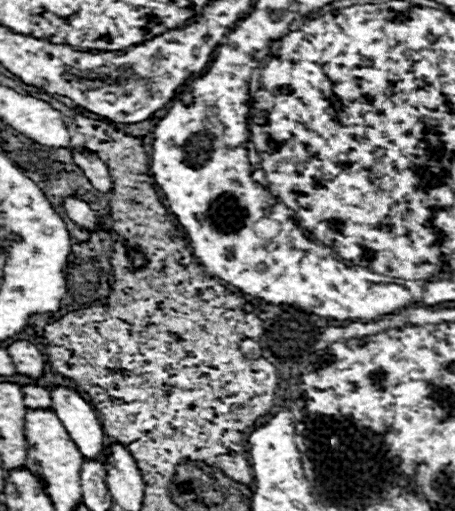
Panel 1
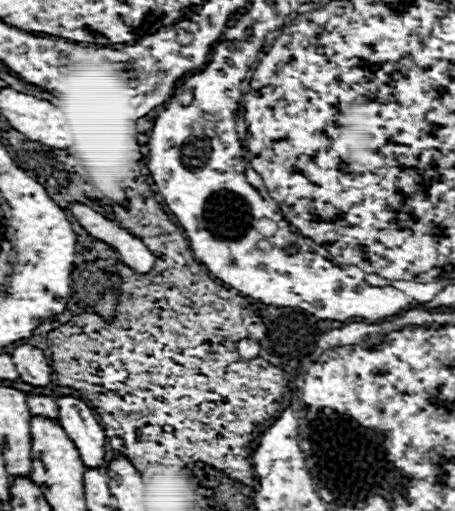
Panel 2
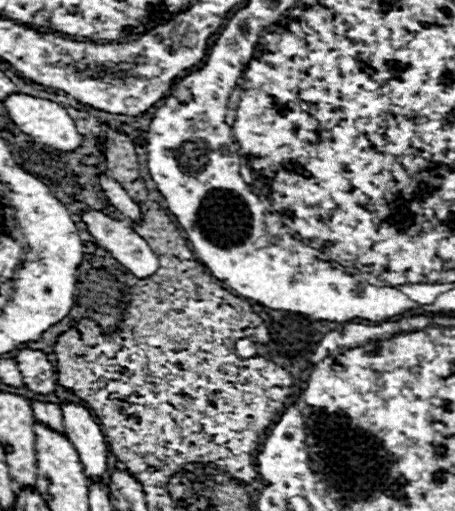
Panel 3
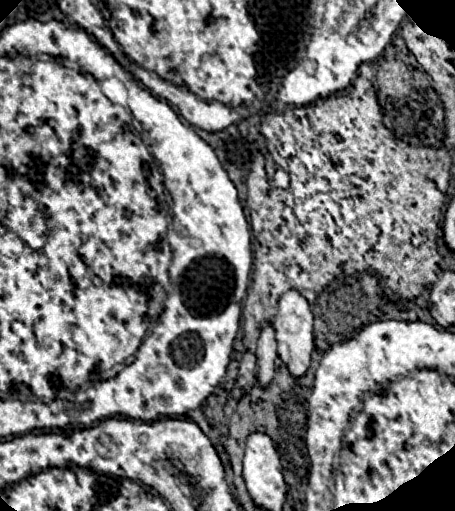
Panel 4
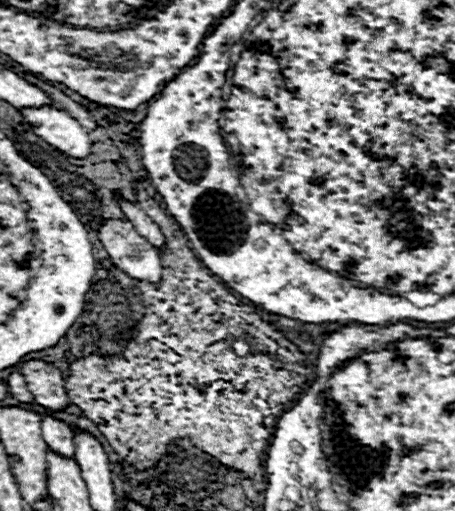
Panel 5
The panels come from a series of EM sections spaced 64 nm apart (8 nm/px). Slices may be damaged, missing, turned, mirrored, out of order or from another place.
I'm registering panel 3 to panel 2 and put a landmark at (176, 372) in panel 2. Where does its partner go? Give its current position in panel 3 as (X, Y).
(176, 372)

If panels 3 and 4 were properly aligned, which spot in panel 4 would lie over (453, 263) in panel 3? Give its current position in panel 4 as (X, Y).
(71, 93)

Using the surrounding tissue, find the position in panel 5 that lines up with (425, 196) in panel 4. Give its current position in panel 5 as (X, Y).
(127, 436)

